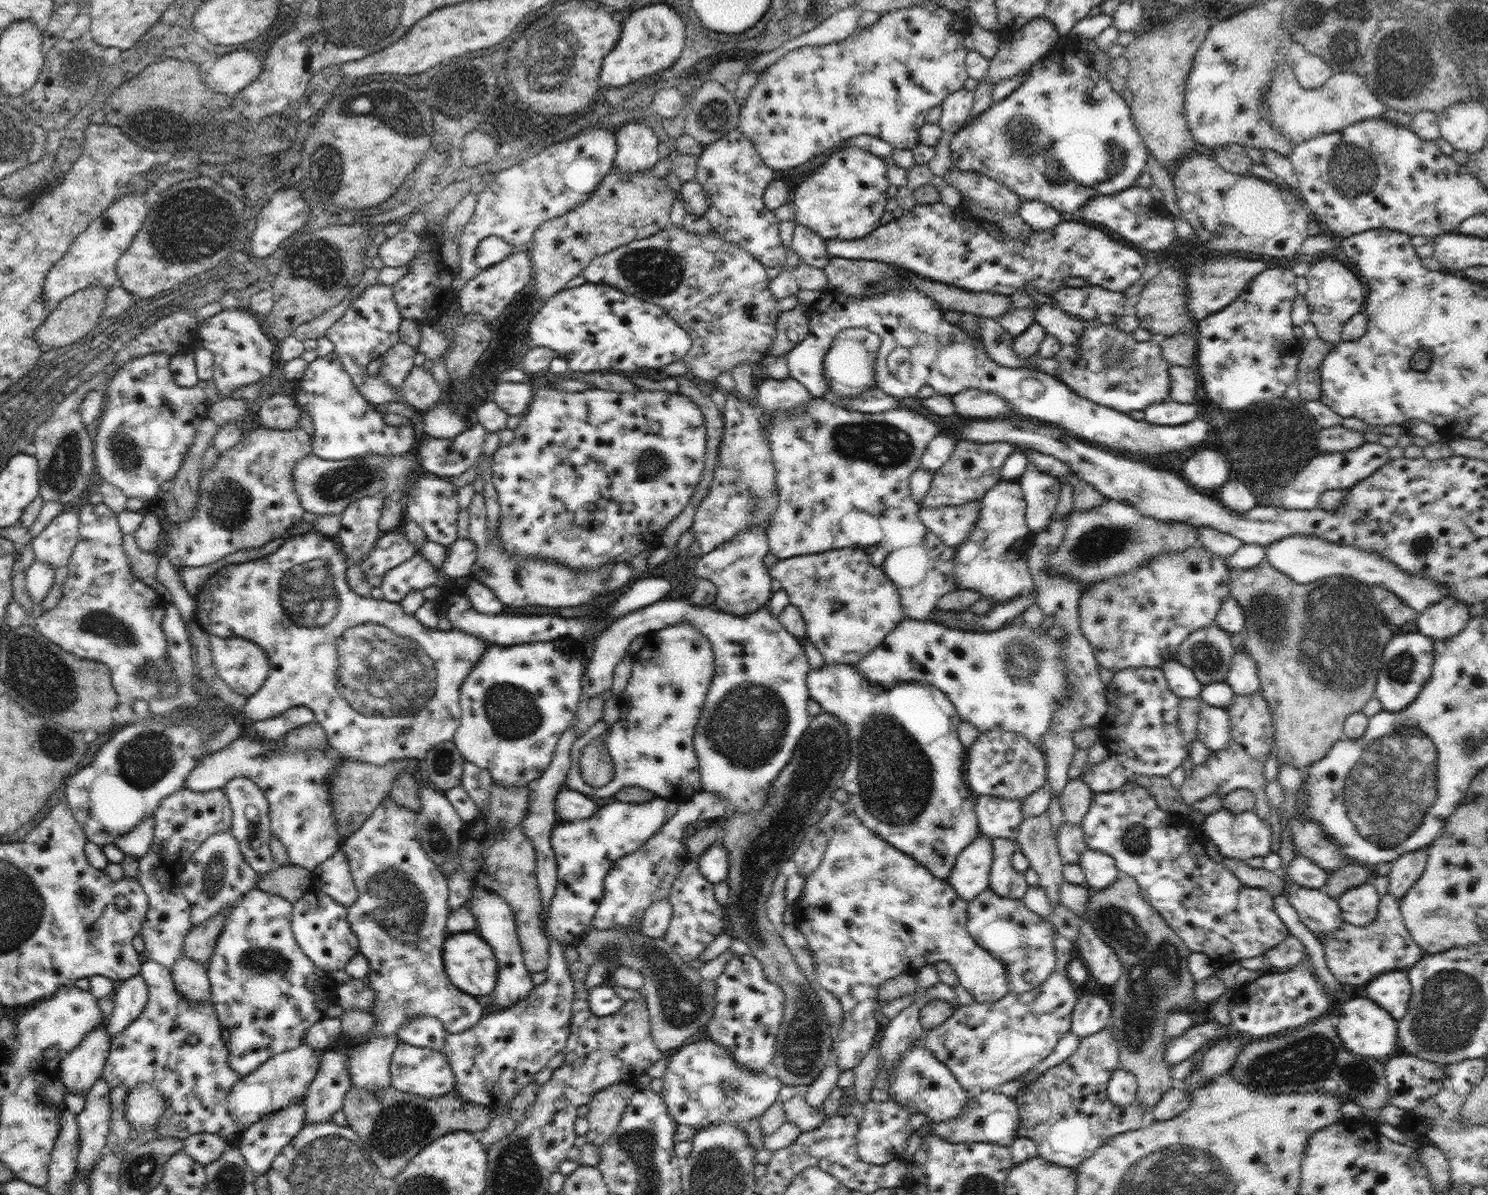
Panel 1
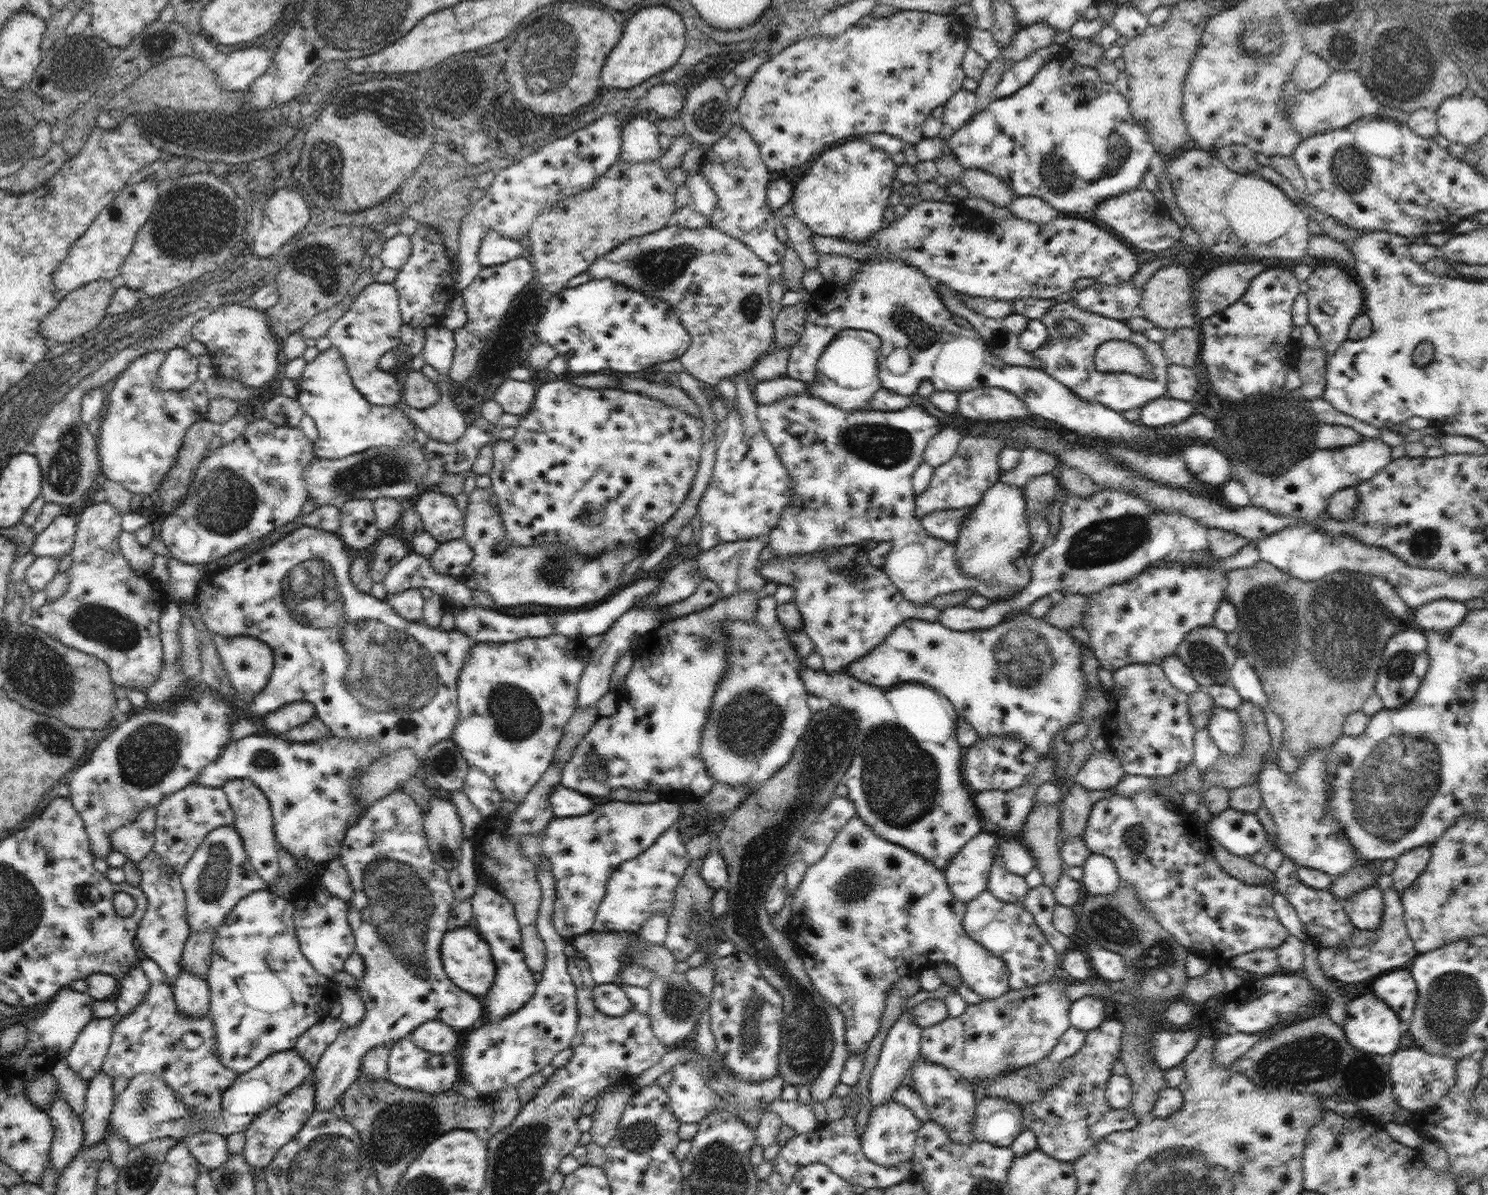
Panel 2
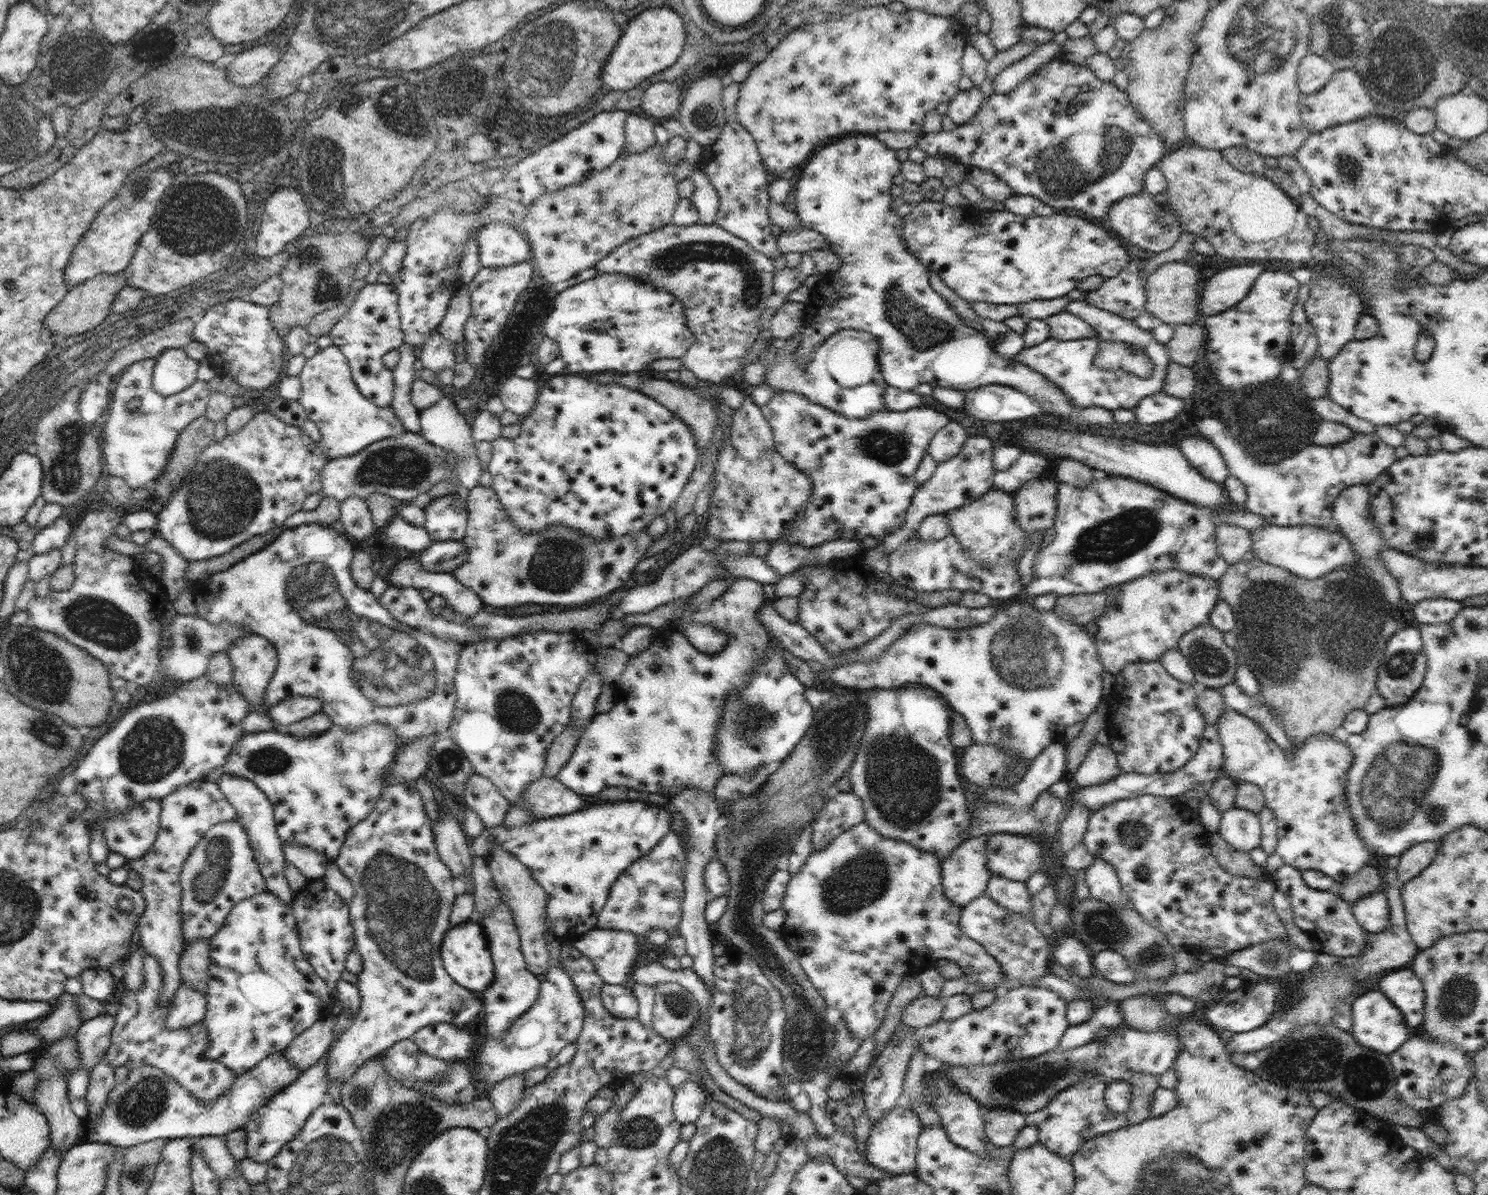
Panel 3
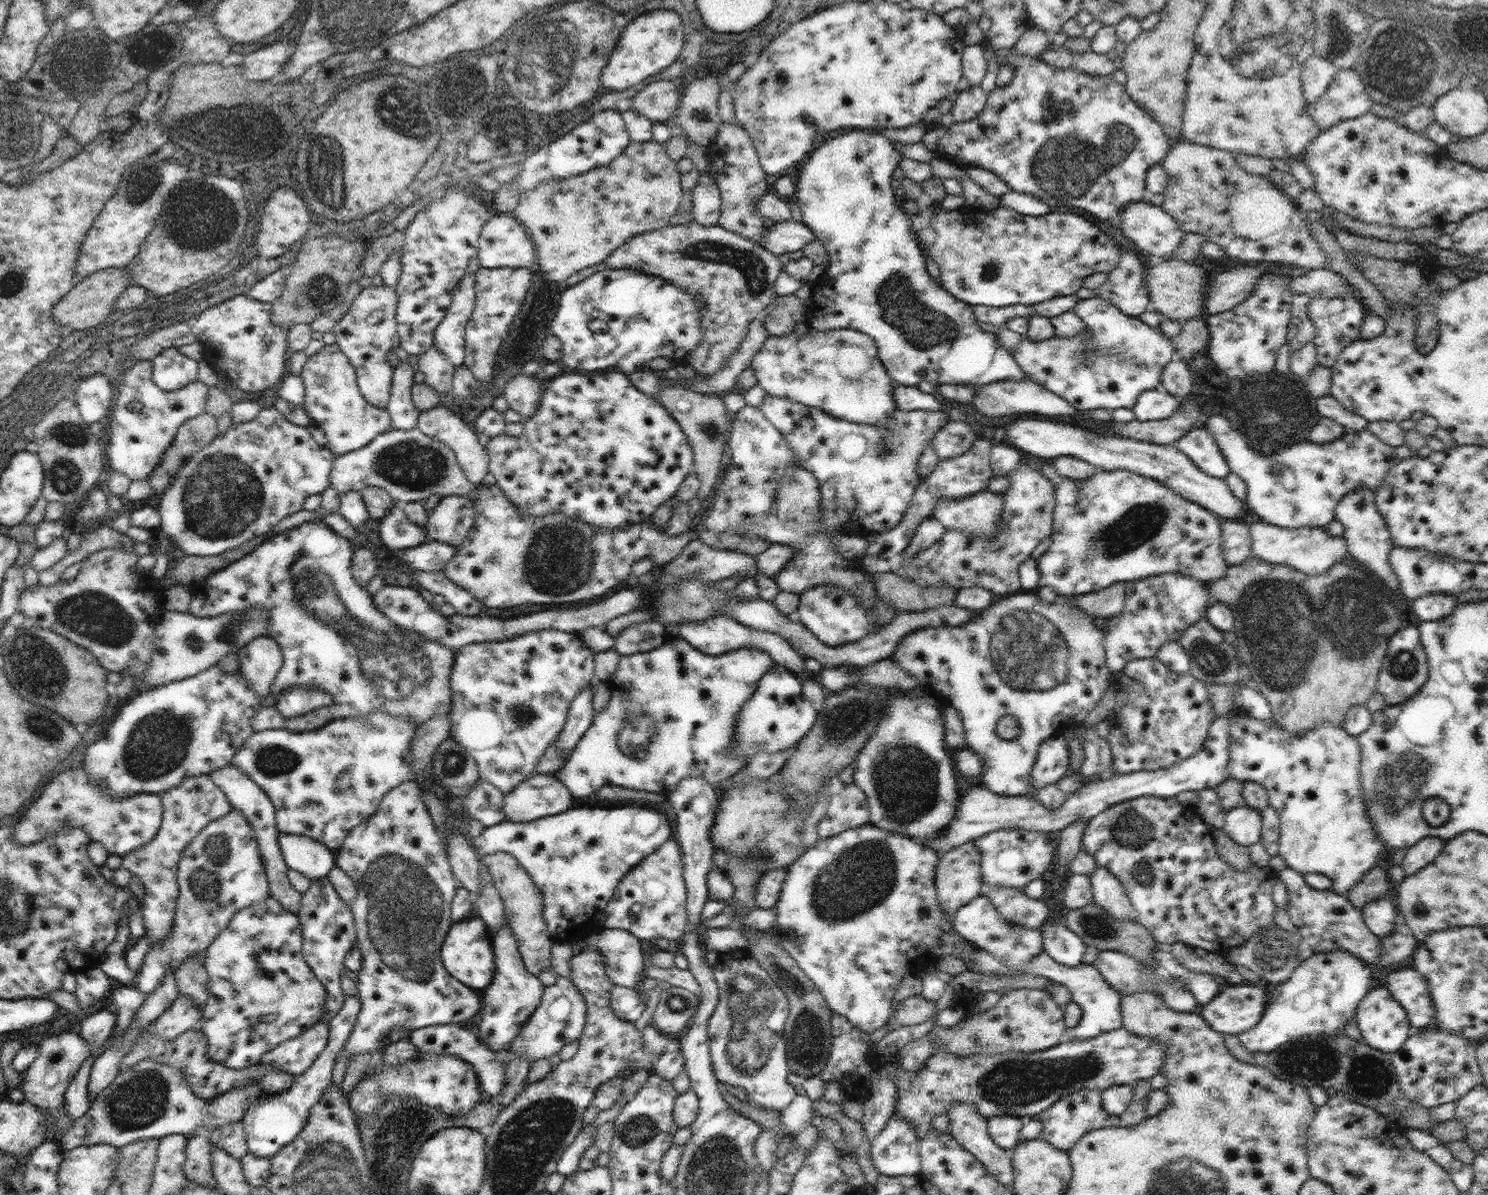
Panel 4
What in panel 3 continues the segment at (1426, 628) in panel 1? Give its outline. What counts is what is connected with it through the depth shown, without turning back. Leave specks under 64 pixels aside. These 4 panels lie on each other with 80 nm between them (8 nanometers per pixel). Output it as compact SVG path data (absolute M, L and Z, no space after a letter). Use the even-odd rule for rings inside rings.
M1438 598L1423 599L1414 605L1414 618L1422 624L1440 625L1451 621L1463 608L1460 601Z

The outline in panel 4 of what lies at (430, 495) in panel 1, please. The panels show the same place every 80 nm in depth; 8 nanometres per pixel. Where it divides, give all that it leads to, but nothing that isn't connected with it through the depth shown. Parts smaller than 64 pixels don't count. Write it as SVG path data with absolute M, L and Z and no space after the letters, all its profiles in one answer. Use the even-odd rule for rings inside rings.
M472 494L442 497L438 505L428 511L425 526L429 540L459 547L474 526L473 502Z

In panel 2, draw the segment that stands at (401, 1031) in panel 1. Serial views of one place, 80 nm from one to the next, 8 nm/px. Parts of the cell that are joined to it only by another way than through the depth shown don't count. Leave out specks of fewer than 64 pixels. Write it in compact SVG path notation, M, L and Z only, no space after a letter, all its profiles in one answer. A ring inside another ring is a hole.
M428 1020L417 1026L409 1034L412 1042L424 1051L432 1054L450 1054L458 1052L463 1032L456 1032L441 1020Z

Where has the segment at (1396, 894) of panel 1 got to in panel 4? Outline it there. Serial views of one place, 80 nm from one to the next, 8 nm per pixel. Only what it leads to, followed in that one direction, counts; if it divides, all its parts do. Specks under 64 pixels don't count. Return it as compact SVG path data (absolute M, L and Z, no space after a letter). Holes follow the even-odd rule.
M1428 836L1409 847L1401 863L1405 877L1416 874L1430 864L1442 852L1446 840L1437 836Z

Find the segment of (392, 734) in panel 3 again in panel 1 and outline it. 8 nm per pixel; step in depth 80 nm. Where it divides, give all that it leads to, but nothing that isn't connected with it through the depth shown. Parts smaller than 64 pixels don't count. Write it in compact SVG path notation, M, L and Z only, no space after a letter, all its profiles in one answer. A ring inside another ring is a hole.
M245 734L233 740L226 747L208 753L203 759L200 759L193 771L187 776L183 788L196 792L223 789L236 775L247 776L262 789L264 796L267 798L271 832L284 844L290 864L304 867L311 872L317 872L319 864L328 860L342 846L343 840L339 835L337 822L333 817L331 794L329 794L331 784L329 782L335 766L346 759L348 758L345 758L344 754L339 754L331 746L322 750L300 750L288 748L282 742L275 744L260 740L258 737L257 740L251 739Z

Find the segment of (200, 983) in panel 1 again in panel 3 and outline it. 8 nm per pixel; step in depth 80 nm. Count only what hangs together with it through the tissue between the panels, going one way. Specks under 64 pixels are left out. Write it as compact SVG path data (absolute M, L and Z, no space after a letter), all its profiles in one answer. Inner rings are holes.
M182 983L170 1002L169 1013L165 1020L167 1029L176 1030L200 1022L207 1011L206 992L193 989Z

